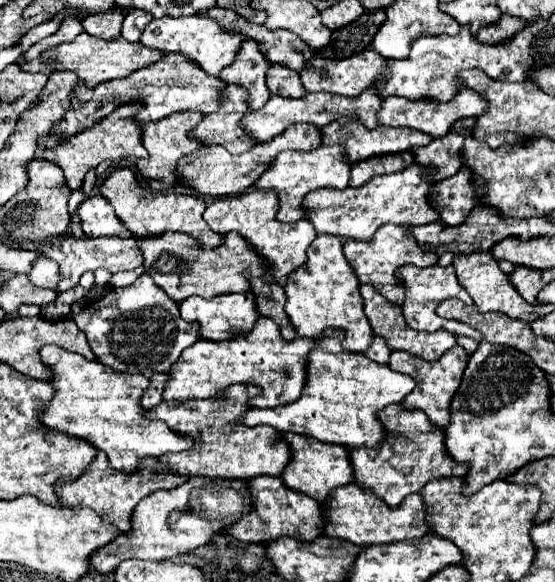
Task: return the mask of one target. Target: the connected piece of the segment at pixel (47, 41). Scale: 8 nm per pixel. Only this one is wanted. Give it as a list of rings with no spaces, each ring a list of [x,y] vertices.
[[[62,22],[62,30],[58,30],[58,34],[52,34],[50,38],[44,38],[42,42],[38,42],[38,46],[32,46],[22,60],[26,58],[34,58],[34,54],[42,54],[42,50],[48,50],[50,46],[58,46],[58,42],[70,42],[70,38],[76,38],[82,32],[82,24],[80,22]]]

